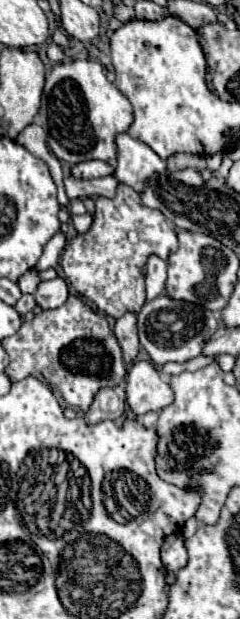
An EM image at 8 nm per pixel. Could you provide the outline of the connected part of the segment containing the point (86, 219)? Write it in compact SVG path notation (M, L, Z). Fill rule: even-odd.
M84 213L84 215L80 215L80 217L72 217L72 223L74 223L74 227L76 227L76 231L78 233L86 233L90 227L92 227L92 219L94 219L94 215L92 213Z

